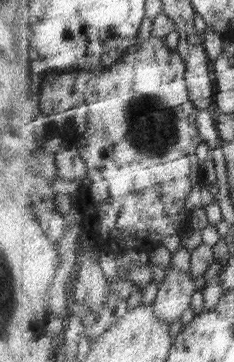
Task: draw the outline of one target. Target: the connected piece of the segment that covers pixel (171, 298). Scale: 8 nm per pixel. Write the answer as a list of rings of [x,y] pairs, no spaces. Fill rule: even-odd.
[[[171,267],[166,270],[166,277],[158,285],[154,313],[170,324],[180,320],[182,313],[190,307],[192,295],[196,293],[196,281],[190,269],[188,272]]]

